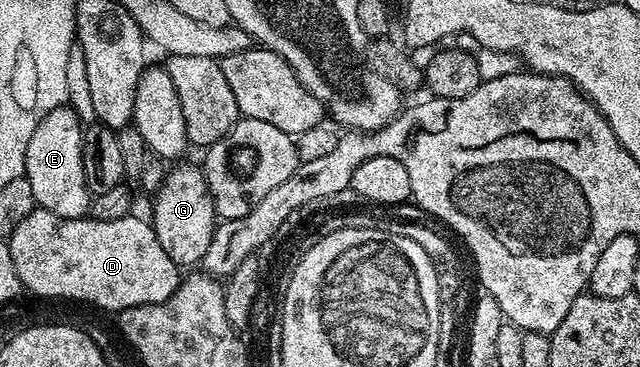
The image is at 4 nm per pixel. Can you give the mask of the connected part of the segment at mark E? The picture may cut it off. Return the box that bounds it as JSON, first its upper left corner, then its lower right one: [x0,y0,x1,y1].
[25,105,92,220]

